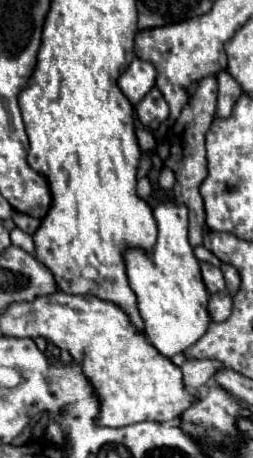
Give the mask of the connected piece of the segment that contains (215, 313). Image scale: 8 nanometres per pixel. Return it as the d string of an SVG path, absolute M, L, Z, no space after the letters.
M219 291L209 299L209 313L213 321L225 321L231 315L233 297L227 291Z

